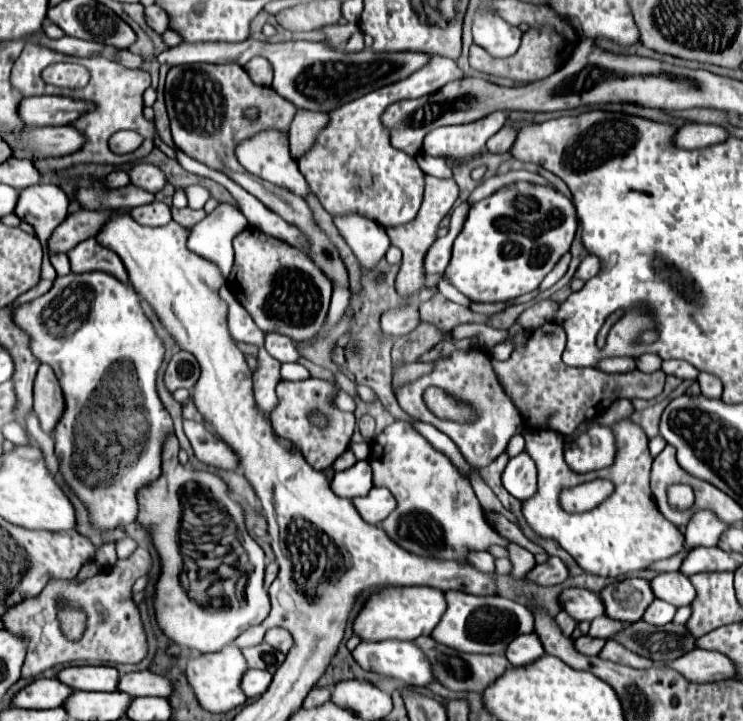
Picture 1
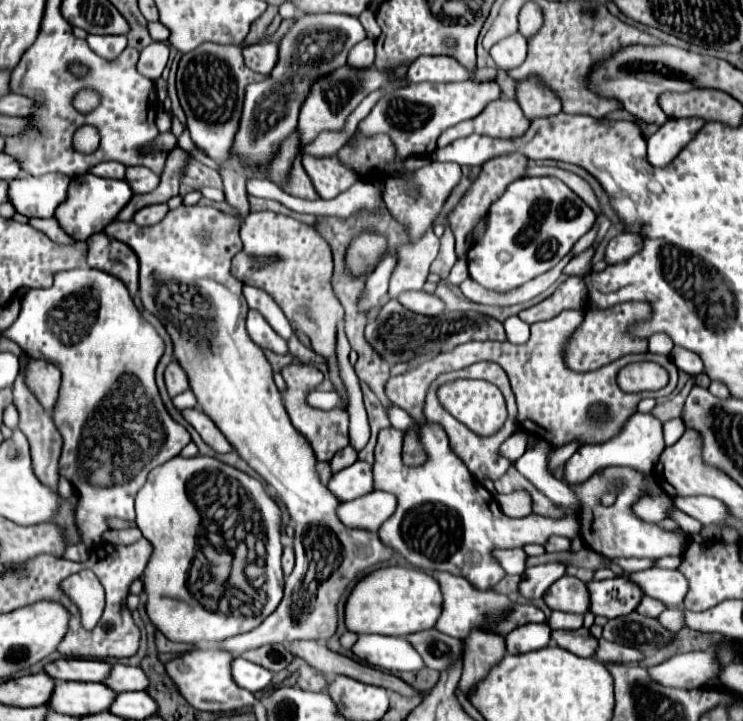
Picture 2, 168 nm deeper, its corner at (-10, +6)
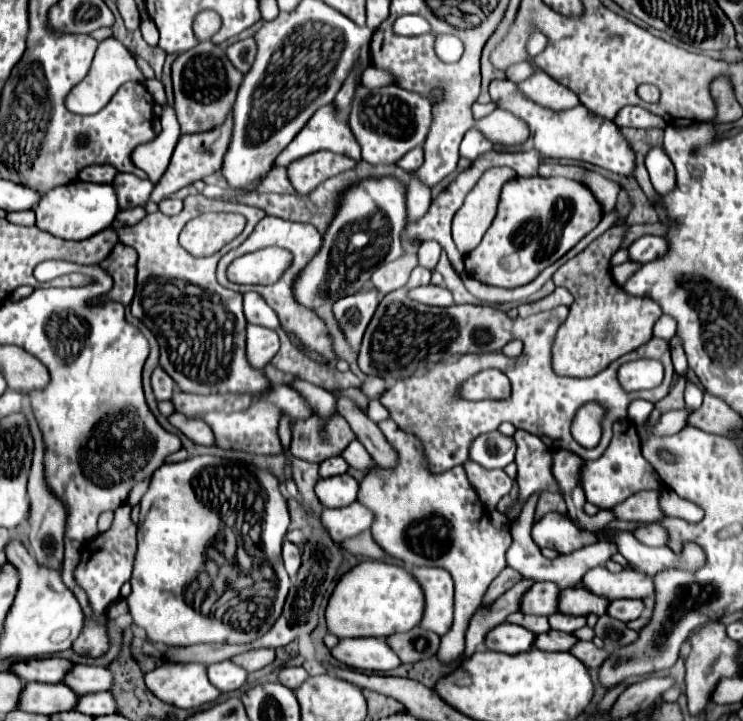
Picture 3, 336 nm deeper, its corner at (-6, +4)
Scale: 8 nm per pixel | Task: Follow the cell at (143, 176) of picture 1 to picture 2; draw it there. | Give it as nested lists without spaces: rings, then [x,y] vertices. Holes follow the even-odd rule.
[[[127,167],[125,181],[131,185],[133,193],[149,193],[159,185],[159,175],[147,167]]]

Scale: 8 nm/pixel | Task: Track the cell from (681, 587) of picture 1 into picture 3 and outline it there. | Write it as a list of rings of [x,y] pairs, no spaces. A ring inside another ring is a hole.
[[[595,567],[587,571],[587,575],[581,579],[583,587],[589,587],[591,593],[603,595],[605,599],[643,599],[653,595],[653,577],[637,571],[621,571],[621,573],[609,573],[605,567]]]

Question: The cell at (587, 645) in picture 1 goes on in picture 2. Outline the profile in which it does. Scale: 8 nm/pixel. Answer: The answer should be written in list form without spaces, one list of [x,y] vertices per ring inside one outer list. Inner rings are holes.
[[[585,627],[575,631],[553,631],[553,641],[579,657],[595,657],[595,649],[599,647],[599,639]]]

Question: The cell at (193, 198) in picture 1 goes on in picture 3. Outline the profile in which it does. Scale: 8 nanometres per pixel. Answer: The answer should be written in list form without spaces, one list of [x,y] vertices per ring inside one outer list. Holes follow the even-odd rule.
[[[163,199],[163,203],[159,203],[159,211],[165,215],[177,215],[181,209],[183,209],[181,199]]]

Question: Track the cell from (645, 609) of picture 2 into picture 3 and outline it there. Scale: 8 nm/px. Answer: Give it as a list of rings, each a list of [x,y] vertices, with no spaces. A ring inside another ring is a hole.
[[[615,599],[607,607],[607,615],[619,621],[633,621],[643,613],[643,601],[639,599]]]

